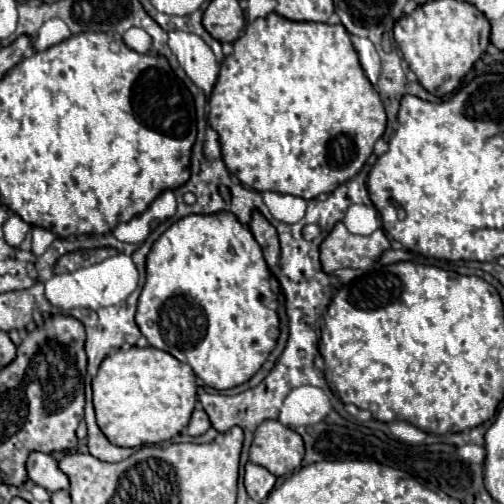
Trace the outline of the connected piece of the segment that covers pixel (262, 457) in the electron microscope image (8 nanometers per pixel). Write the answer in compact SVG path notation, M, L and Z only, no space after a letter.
M267 420L255 430L249 460L267 468L273 476L285 476L299 468L305 448L297 432L277 420Z

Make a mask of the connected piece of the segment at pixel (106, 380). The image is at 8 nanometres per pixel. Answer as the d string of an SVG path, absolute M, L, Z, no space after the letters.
M131 346L129 350L117 350L113 356L107 356L101 362L97 376L93 378L93 404L97 424L111 444L123 448L139 448L145 444L171 440L187 426L195 410L195 402L197 402L197 380L193 370L187 364L179 362L175 356L157 350L153 346L147 348Z

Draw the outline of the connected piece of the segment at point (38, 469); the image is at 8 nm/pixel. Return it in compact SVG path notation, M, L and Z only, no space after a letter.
M31 452L27 460L27 472L31 482L43 486L49 492L57 490L69 490L69 478L59 468L59 462L43 452Z

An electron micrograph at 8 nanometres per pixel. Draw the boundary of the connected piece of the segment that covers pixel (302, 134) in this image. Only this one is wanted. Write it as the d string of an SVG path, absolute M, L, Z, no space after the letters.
M271 12L267 18L249 22L247 28L241 32L241 36L235 40L233 48L235 52L227 56L221 64L219 80L209 98L209 126L219 134L221 154L223 154L223 162L227 170L233 176L239 176L239 182L243 182L247 188L253 188L257 192L269 190L269 192L299 196L305 200L313 200L319 194L331 194L339 184L353 178L371 156L375 142L383 136L387 114L377 90L371 86L371 82L367 82L367 76L363 74L363 68L359 66L359 58L349 40L349 32L341 24L331 26L331 24L319 24L319 22L291 22Z

